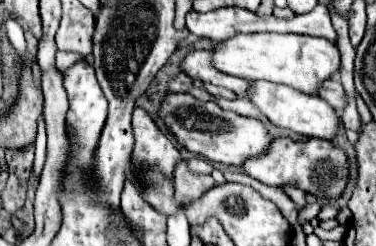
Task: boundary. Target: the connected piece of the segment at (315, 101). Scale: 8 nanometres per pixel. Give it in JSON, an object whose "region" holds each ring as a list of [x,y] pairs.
{"region":[[[252,81],[246,97],[256,105],[256,109],[264,117],[270,119],[272,125],[280,129],[290,129],[294,133],[306,137],[318,137],[318,139],[334,139],[334,135],[338,133],[338,123],[340,123],[338,113],[328,103],[324,103],[318,95],[306,95],[302,91],[294,91],[292,87],[270,83],[270,81]]]}

